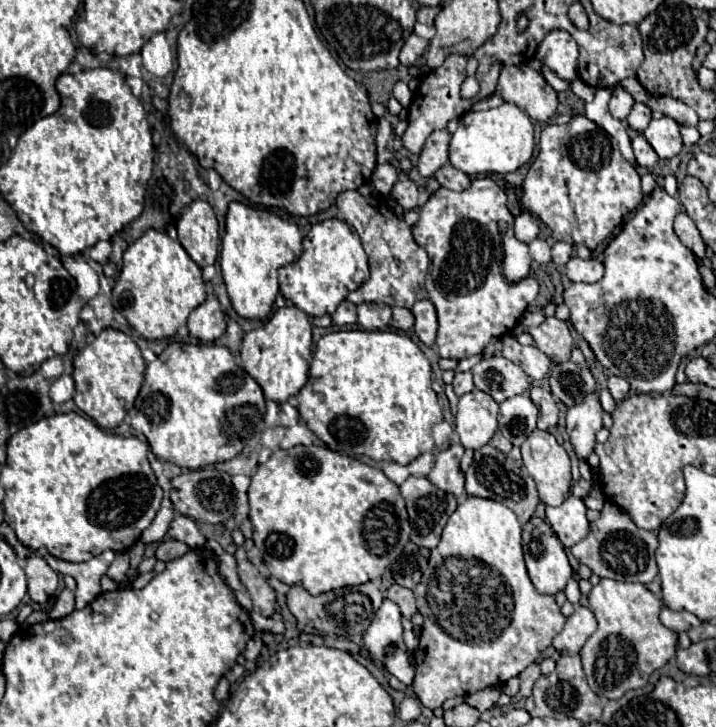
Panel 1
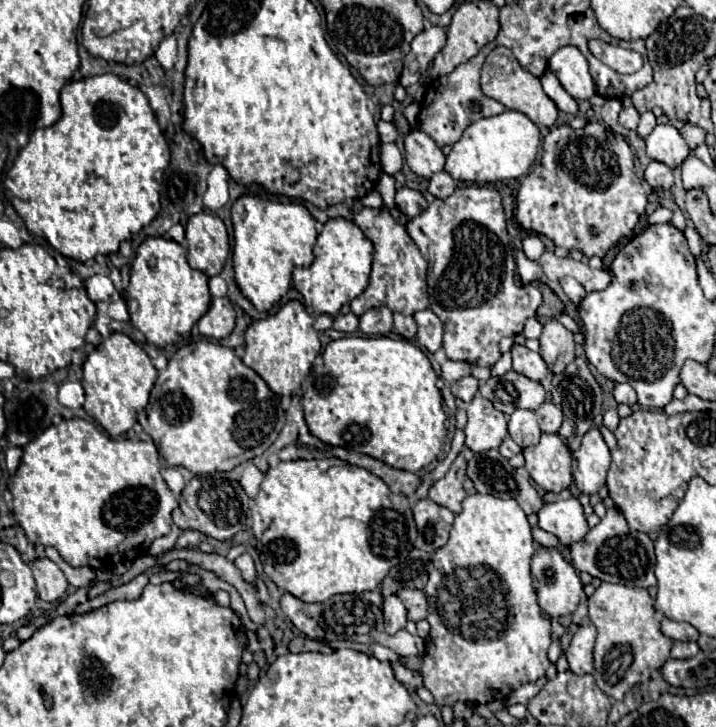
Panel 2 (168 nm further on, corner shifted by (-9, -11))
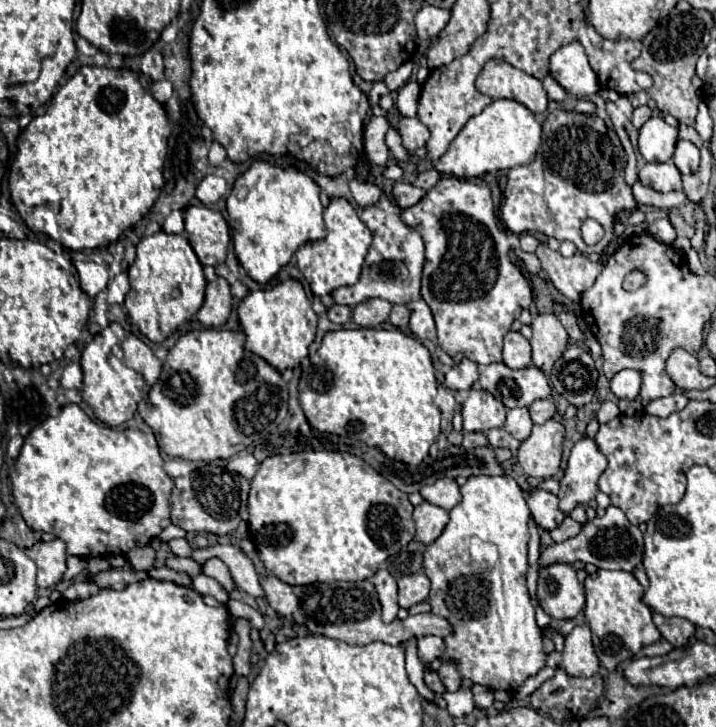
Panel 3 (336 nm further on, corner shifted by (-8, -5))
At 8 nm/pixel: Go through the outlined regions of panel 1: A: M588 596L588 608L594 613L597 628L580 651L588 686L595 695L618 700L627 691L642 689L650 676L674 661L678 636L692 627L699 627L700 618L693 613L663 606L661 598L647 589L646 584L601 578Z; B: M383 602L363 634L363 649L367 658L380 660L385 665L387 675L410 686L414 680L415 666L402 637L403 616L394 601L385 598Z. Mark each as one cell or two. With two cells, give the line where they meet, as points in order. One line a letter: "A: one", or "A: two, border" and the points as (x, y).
A: two, border (663, 606), (660, 609), (658, 618), (676, 634)
B: one

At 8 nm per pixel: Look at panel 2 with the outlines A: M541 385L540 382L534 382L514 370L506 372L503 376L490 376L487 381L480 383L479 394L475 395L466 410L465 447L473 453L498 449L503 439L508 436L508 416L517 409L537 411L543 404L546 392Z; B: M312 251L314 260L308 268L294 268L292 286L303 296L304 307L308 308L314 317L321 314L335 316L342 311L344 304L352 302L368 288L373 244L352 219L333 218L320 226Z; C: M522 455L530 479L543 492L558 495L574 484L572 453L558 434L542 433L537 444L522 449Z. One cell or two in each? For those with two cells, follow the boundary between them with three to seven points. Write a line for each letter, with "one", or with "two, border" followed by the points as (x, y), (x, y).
A: two, border (479, 394), (493, 406), (507, 416)
B: one
C: one

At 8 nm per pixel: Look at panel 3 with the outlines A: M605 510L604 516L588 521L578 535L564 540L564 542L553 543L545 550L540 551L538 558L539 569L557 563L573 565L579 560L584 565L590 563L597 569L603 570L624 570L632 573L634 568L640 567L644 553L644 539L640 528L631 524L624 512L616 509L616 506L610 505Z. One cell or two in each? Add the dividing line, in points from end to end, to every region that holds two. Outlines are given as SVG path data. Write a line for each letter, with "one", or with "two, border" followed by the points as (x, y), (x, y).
A: one

